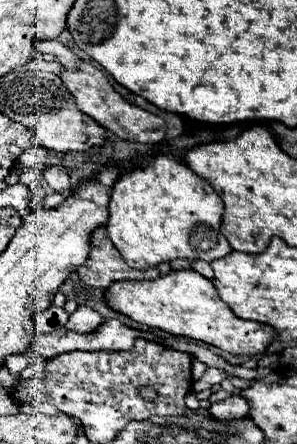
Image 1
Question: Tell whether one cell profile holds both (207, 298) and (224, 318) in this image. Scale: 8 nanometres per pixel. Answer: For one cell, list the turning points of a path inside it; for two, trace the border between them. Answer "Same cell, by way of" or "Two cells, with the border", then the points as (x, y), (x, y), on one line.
Same cell, by way of (213, 312)

